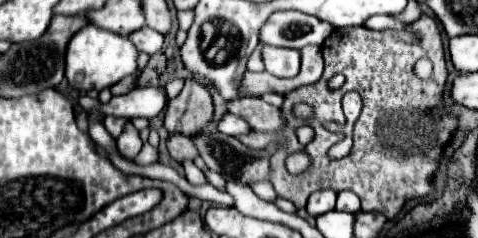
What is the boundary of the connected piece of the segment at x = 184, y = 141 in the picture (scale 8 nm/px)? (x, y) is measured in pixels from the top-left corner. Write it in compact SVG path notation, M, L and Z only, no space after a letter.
M181 134L167 136L167 150L169 150L171 158L175 158L177 162L193 160L199 154L195 144L191 142L191 138L189 136L181 136Z

